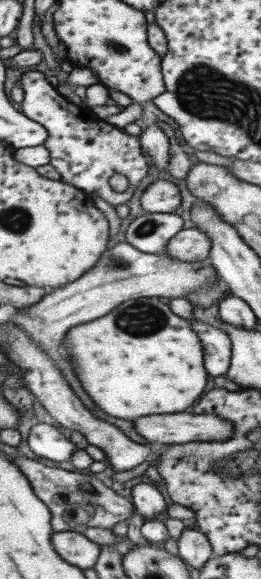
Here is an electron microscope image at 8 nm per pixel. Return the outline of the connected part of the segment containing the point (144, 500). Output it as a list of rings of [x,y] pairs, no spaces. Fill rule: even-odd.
[[[154,482],[138,483],[132,486],[130,500],[138,516],[149,522],[166,508],[164,496],[158,491]]]

